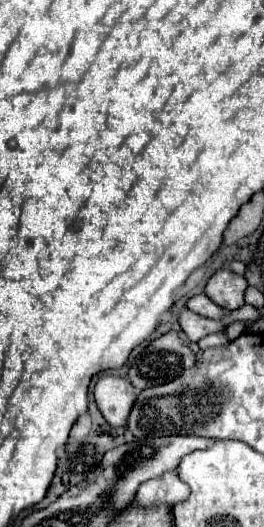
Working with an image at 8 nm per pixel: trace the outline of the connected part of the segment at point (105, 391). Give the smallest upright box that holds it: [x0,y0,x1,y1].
[93,376,137,426]

